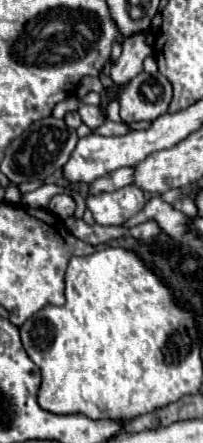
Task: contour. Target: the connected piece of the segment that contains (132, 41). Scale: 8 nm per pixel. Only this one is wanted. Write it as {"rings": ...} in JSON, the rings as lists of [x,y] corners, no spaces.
{"rings":[[[146,31],[128,35],[122,43],[122,55],[112,65],[112,81],[114,87],[108,91],[108,99],[116,95],[116,87],[128,83],[132,77],[136,77],[142,71],[142,61],[152,53],[152,47],[146,41]]]}

